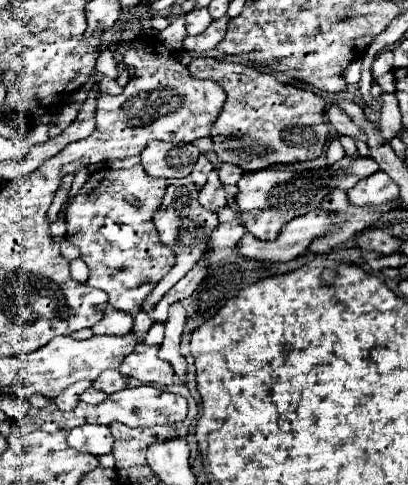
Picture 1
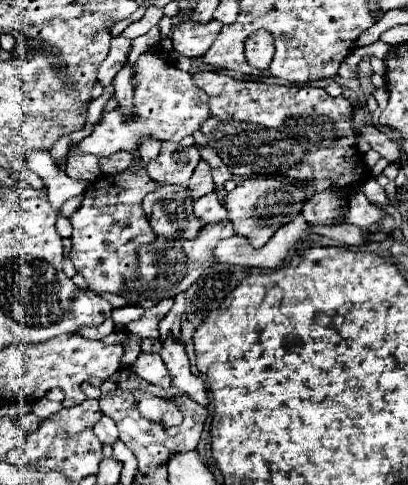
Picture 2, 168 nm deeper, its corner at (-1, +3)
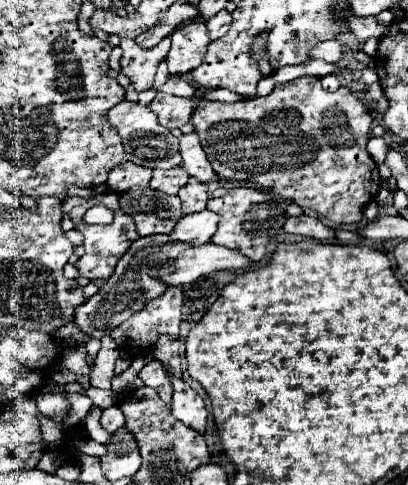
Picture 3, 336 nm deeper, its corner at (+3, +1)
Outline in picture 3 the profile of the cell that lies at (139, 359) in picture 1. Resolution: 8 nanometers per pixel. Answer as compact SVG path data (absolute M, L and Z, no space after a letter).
M151 360L141 372L139 378L145 382L145 386L151 386L159 392L161 400L171 406L171 396L173 396L173 386L169 382L169 376L165 372L165 366L159 360Z

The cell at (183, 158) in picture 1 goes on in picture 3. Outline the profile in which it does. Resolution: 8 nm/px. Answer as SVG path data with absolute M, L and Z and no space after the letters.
M171 168L171 170L153 170L151 188L161 190L165 194L177 194L181 186L185 186L189 180L185 168Z

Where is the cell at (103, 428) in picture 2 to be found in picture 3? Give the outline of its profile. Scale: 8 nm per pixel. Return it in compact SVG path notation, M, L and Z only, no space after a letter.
M109 406L103 410L103 416L101 416L101 426L113 434L117 428L121 428L125 424L125 416L123 412L117 408L117 406Z

